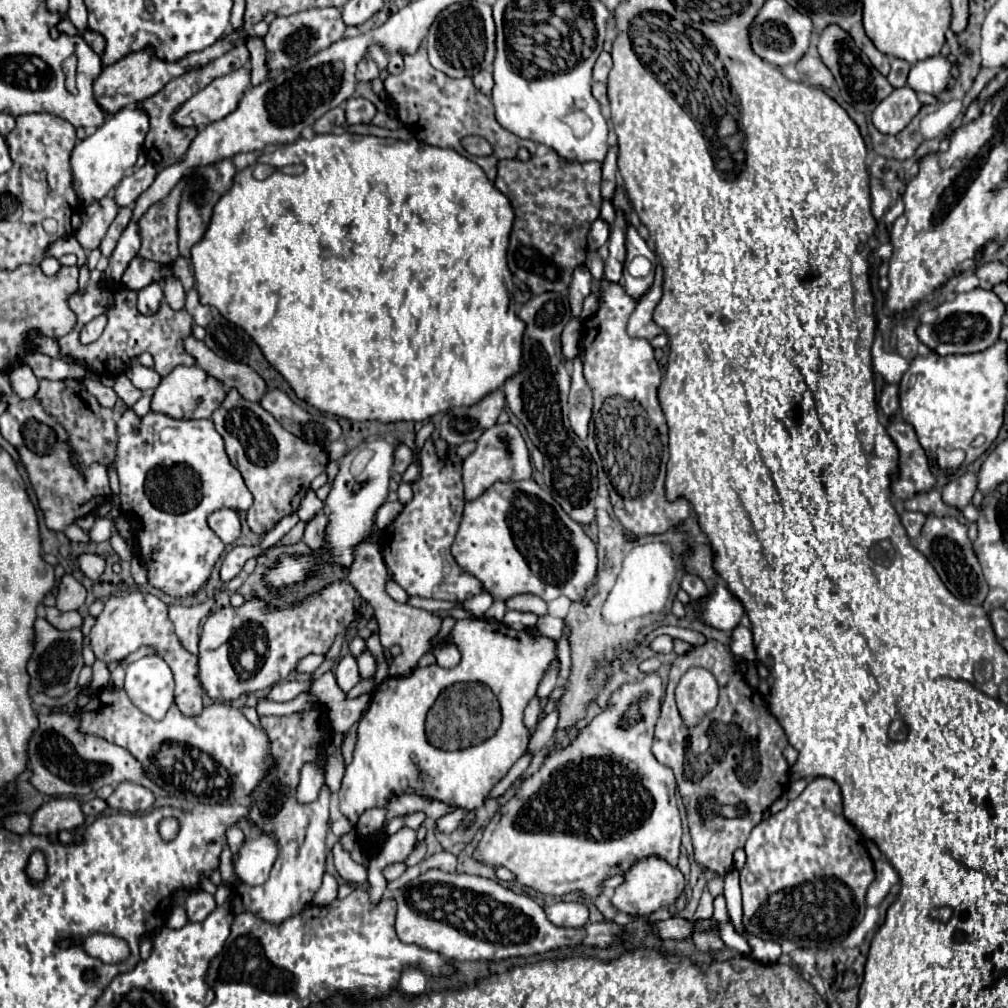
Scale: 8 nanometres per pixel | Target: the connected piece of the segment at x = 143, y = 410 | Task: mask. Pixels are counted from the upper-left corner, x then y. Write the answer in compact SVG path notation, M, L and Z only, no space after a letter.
M145 392L143 398L133 406L133 412L135 412L139 418L143 418L143 416L147 416L149 410L151 410L149 404L151 404L151 392Z

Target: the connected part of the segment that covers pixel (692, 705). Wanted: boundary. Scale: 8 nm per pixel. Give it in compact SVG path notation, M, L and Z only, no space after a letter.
M705 668L687 670L677 686L677 704L685 728L695 728L717 706L719 684Z

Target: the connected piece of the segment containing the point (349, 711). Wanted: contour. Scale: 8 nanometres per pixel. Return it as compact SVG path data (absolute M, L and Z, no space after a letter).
M325 672L321 678L313 680L307 688L307 694L319 698L323 706L327 706L329 720L335 724L335 732L347 734L351 726L363 716L363 712L369 706L369 694L363 694L359 698L349 698L333 678L331 672Z

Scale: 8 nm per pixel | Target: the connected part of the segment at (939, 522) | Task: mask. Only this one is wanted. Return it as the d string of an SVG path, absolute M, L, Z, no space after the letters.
M929 514L927 522L923 524L919 542L917 542L917 550L929 558L929 562L933 564L933 568L937 570L939 578L943 580L943 584L947 586L947 590L957 596L959 600L973 604L973 606L981 606L983 600L987 598L987 582L983 578L981 566L977 562L977 556L971 548L971 540L967 536L967 526L961 524L955 516L935 516Z

